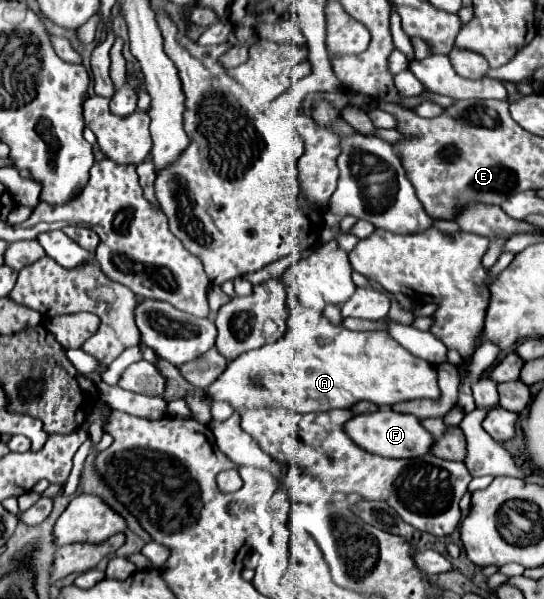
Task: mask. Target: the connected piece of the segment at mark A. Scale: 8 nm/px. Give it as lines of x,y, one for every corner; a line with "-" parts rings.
304,307
292,309
286,323
286,335
280,337
276,343
242,353
240,357
230,361
226,371
206,389
206,397
210,401
226,401
238,411
282,407
296,413
350,409
358,401
396,405
410,399
440,399
436,365
414,357
386,331
350,331
342,325
332,325
322,313
314,313

